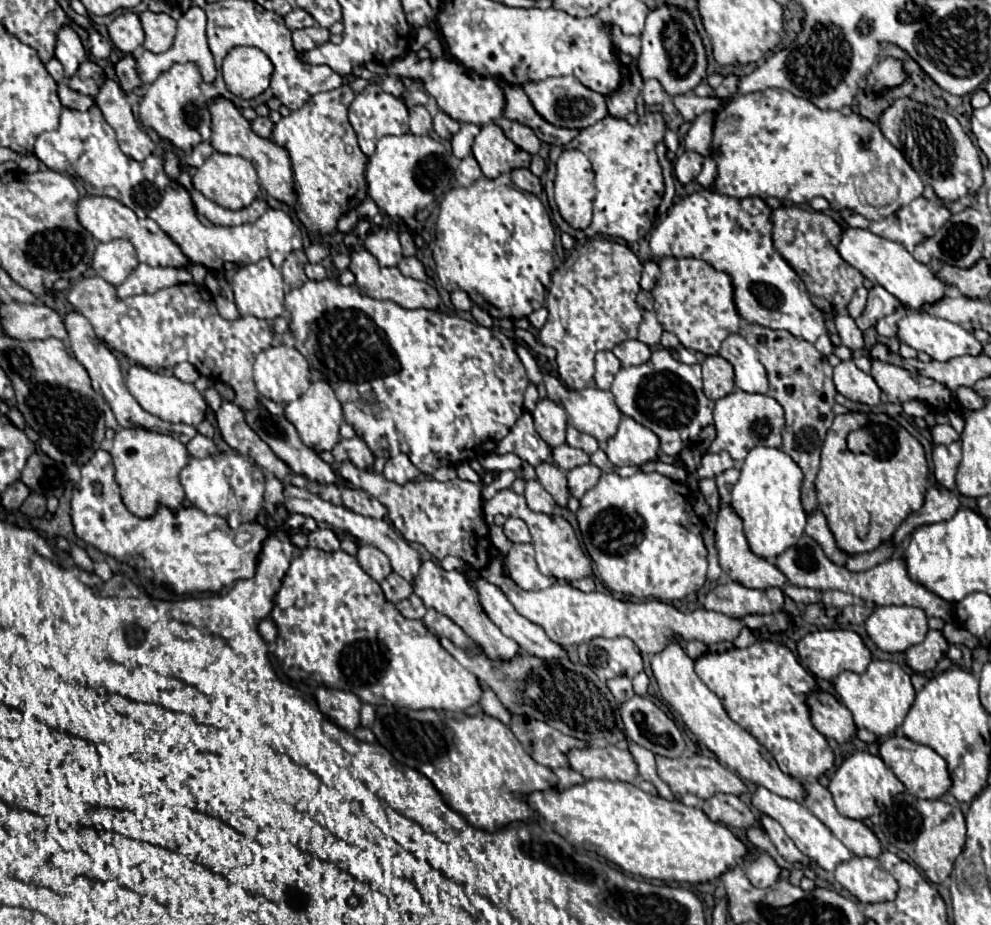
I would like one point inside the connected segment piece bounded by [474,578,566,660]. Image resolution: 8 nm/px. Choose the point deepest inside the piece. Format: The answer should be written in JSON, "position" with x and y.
{"position":[530,637]}

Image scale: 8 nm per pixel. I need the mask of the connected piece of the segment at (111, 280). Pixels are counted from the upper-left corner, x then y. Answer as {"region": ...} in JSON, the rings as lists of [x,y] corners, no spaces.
{"region":[[[110,240],[106,244],[96,246],[92,268],[108,284],[112,286],[122,284],[136,266],[138,266],[138,258],[134,246],[128,240]]]}

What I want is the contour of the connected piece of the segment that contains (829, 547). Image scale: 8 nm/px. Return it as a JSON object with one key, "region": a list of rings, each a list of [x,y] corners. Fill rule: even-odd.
{"region":[[[816,510],[814,514],[808,516],[808,522],[806,522],[804,532],[806,532],[812,540],[816,540],[816,542],[820,544],[820,548],[826,552],[826,556],[830,556],[830,560],[832,560],[834,564],[840,564],[840,566],[846,564],[848,554],[842,552],[842,550],[836,546],[834,536],[832,536],[832,532],[830,532],[830,528],[828,528],[828,524],[826,524],[826,518],[824,518],[824,514],[822,514],[820,510]]]}

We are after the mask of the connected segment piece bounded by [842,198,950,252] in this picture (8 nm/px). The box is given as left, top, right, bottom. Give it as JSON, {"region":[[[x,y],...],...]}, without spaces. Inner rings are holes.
{"region":[[[916,198],[914,202],[910,202],[908,206],[900,208],[896,214],[892,214],[892,216],[880,220],[880,222],[866,220],[866,218],[862,218],[862,216],[858,216],[858,214],[850,214],[848,210],[842,212],[842,218],[844,218],[844,222],[846,222],[848,226],[852,226],[852,228],[866,228],[868,232],[874,232],[876,236],[882,236],[882,238],[886,238],[886,240],[894,240],[894,242],[902,244],[908,252],[912,252],[912,250],[916,248],[916,244],[920,244],[920,242],[924,242],[926,238],[930,238],[944,222],[948,222],[950,212],[948,212],[946,206],[938,206],[938,204],[934,204],[934,202],[926,200],[926,198]]]}

